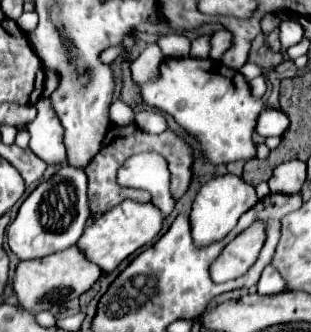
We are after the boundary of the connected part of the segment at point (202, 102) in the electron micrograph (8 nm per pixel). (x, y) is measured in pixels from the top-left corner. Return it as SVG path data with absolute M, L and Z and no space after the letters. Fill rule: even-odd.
M166 57L158 67L158 77L140 83L138 89L146 105L168 113L186 133L198 139L206 163L220 165L256 157L252 134L258 115L268 105L250 93L250 85L240 71L232 71L214 59Z

